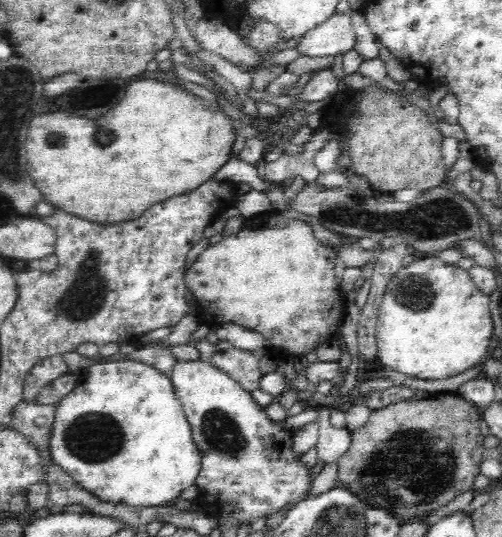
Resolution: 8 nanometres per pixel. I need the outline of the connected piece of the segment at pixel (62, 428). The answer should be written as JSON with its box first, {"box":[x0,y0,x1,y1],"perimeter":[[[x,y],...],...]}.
{"box":[51,357,203,507],"perimeter":[[[118,357],[108,360],[100,359],[99,364],[87,368],[85,372],[78,376],[79,379],[75,388],[59,402],[57,420],[55,420],[55,426],[53,426],[51,451],[53,451],[53,457],[55,457],[55,461],[57,461],[59,466],[63,467],[69,475],[77,479],[85,487],[85,490],[93,491],[101,499],[133,506],[150,507],[171,502],[175,498],[179,498],[185,490],[189,490],[195,484],[195,480],[201,470],[201,458],[203,458],[203,455],[201,455],[201,451],[199,451],[199,447],[197,447],[197,443],[195,443],[195,439],[192,437],[189,421],[185,416],[181,403],[175,396],[170,378],[165,373],[159,372],[156,368],[143,364],[141,361]]]}

